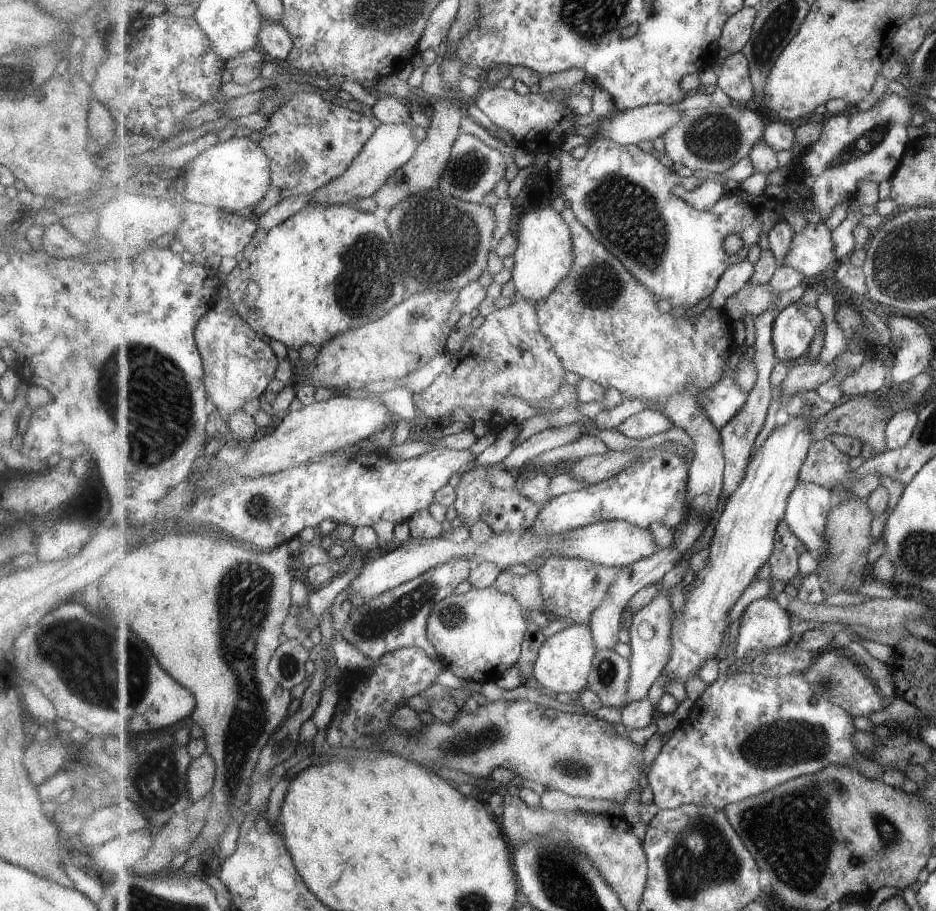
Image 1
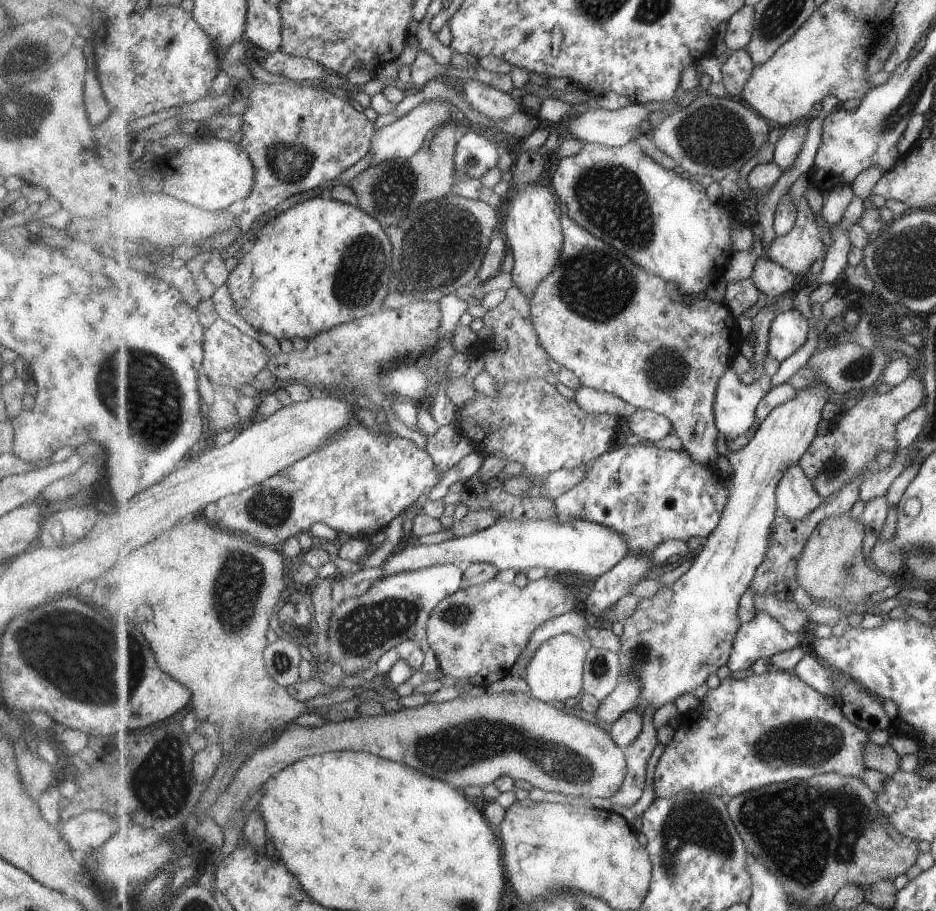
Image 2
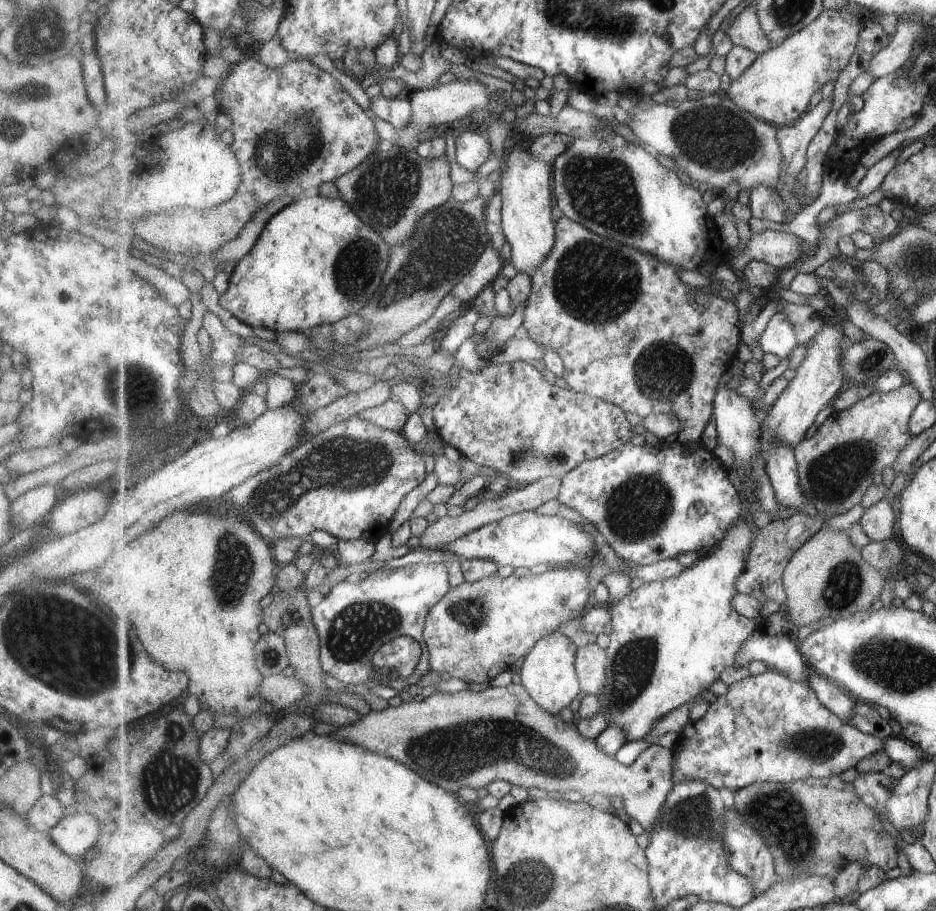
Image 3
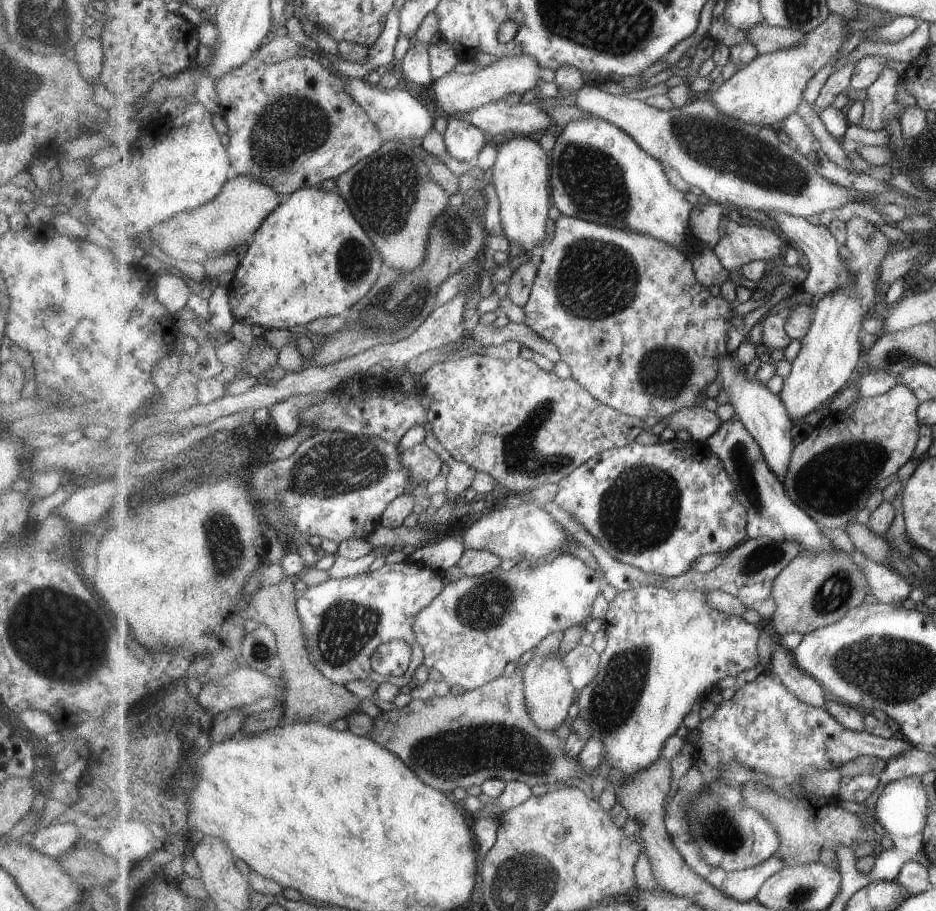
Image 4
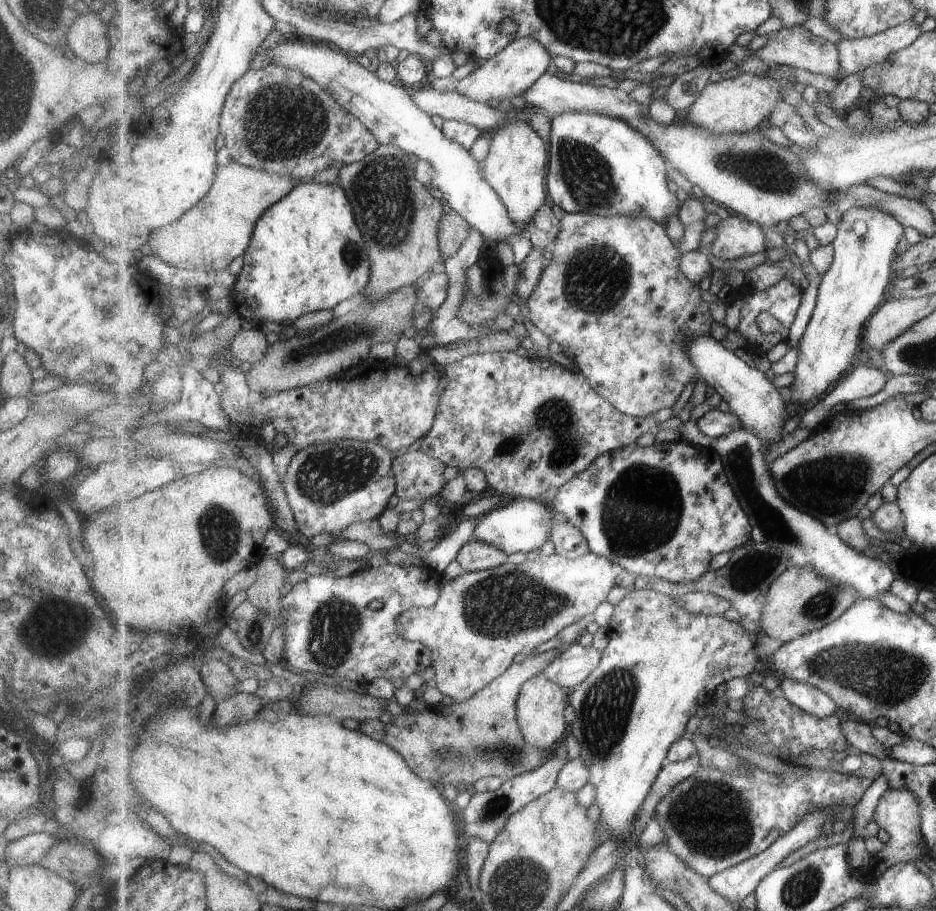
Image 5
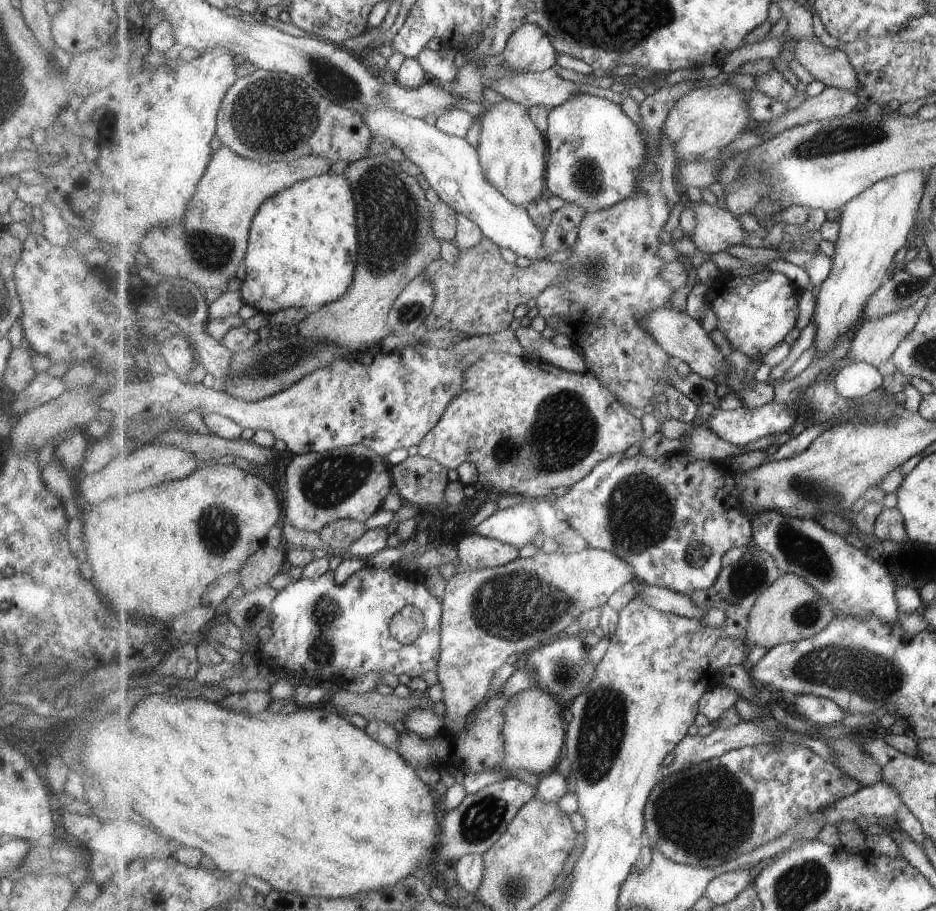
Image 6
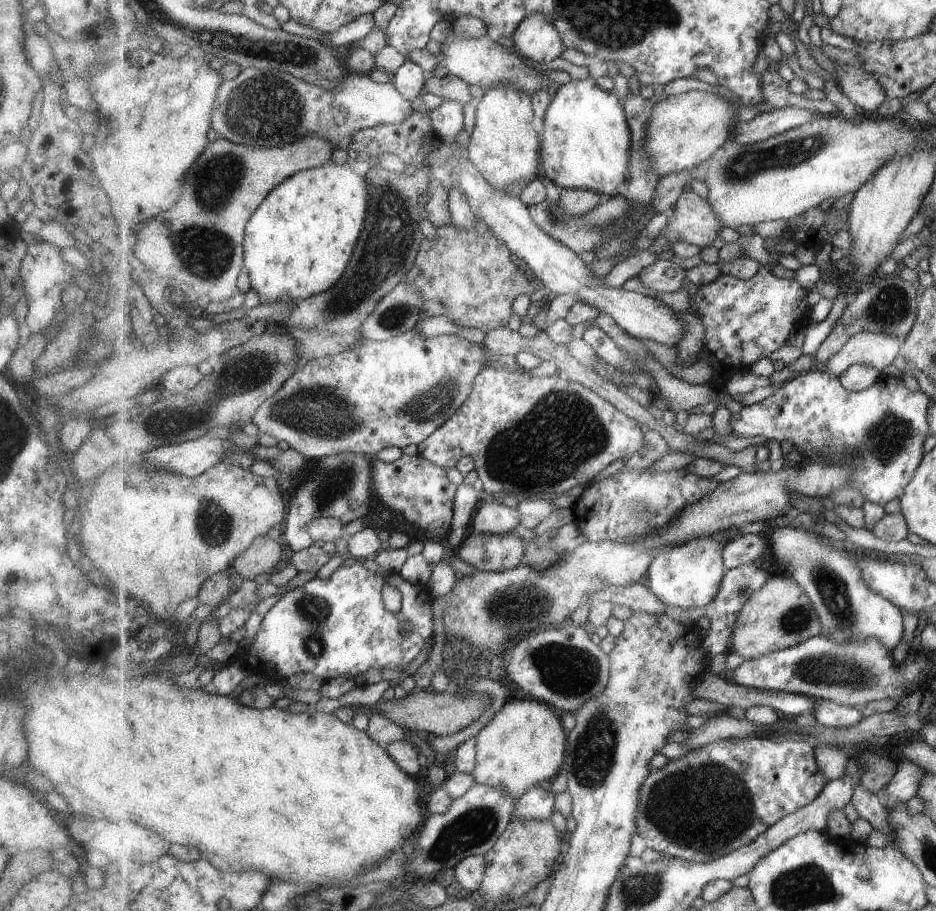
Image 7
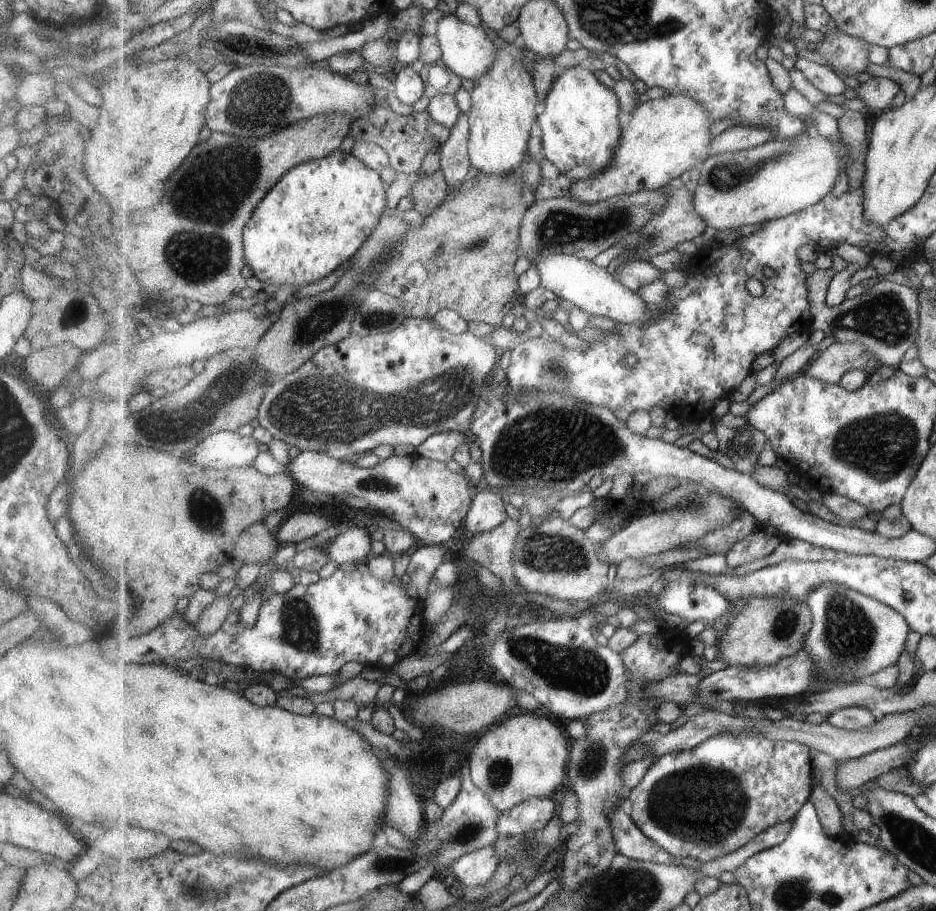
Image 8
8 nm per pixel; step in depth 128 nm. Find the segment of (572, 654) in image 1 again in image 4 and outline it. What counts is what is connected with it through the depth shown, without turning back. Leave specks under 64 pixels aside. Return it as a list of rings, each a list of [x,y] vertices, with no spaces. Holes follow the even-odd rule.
[[[565,631],[550,634],[545,640],[540,641],[535,648],[535,654],[524,665],[523,678],[526,686],[527,706],[530,707],[531,718],[543,730],[557,730],[563,722],[569,722],[569,706],[575,704],[578,690],[571,682],[571,672],[566,664],[566,655],[559,654],[563,646]]]

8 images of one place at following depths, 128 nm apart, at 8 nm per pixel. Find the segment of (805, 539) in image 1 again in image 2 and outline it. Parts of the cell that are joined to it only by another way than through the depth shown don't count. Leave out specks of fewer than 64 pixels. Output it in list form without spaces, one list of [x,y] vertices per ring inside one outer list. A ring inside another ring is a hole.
[[[800,464],[783,474],[778,488],[778,513],[793,522],[803,522],[823,504],[824,498]]]

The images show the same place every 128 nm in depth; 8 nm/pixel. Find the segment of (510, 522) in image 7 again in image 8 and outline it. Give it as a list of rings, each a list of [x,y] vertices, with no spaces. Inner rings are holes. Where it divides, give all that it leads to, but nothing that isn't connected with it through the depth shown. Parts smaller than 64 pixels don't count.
[[[494,489],[481,490],[473,497],[464,526],[479,534],[499,528],[507,519],[509,517],[505,512],[505,502],[501,500],[501,493]]]

